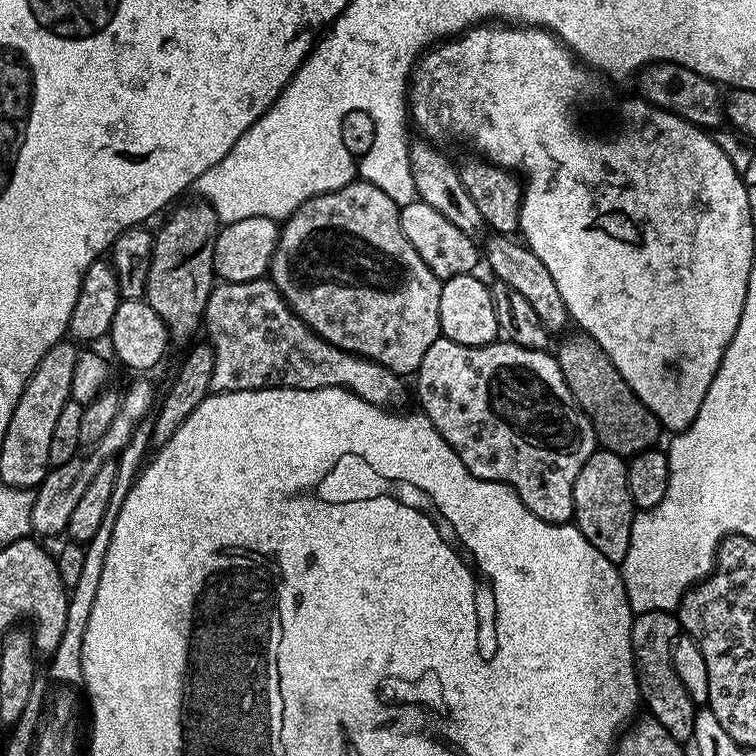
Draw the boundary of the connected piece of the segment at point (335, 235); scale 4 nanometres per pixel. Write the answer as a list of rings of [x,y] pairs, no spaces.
[[[363,178],[333,192],[315,196],[283,221],[280,241],[272,255],[270,279],[296,315],[324,340],[347,352],[372,360],[397,374],[415,373],[426,350],[441,339],[440,286],[442,281],[422,262],[402,232],[400,208]]]

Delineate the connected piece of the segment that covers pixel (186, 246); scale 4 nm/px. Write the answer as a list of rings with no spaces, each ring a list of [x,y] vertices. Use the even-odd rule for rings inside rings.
[[[206,202],[195,203],[173,207],[167,213],[168,221],[161,226],[160,233],[155,233],[152,245],[146,299],[168,328],[173,345],[187,345],[193,339],[191,336],[201,331],[206,302],[214,287],[215,240],[222,225],[215,210]]]

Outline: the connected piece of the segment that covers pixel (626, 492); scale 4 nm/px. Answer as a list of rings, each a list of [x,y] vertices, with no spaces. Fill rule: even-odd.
[[[597,450],[578,470],[578,478],[574,482],[574,510],[572,511],[574,523],[578,531],[598,550],[598,554],[606,554],[613,562],[622,562],[626,558],[626,550],[630,546],[630,526],[634,515],[634,505],[630,486],[628,485],[628,466],[625,457],[617,452]]]

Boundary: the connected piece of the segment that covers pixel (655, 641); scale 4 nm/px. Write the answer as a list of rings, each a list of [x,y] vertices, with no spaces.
[[[641,612],[632,621],[630,642],[632,643],[632,661],[636,667],[638,696],[648,707],[647,715],[657,720],[672,737],[681,742],[691,741],[694,734],[694,718],[698,707],[692,701],[676,664],[672,661],[672,651],[676,648],[676,639],[682,636],[679,619],[670,612]]]

